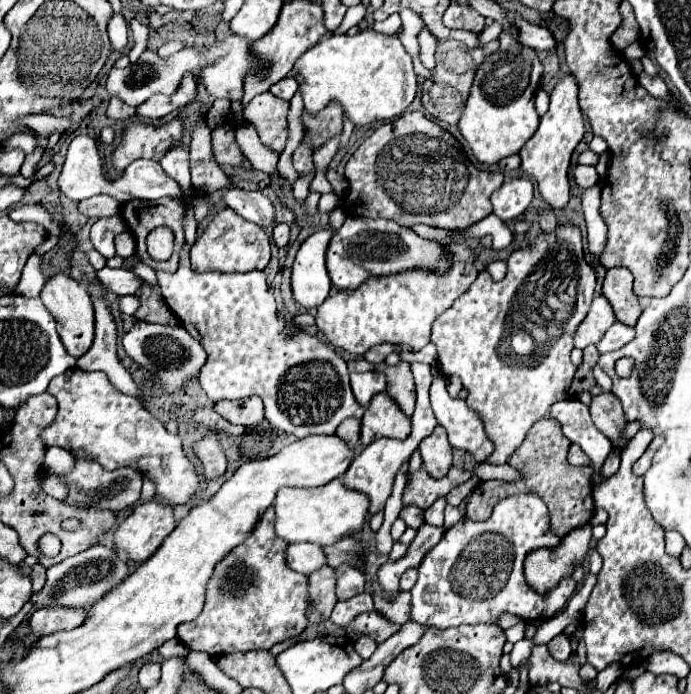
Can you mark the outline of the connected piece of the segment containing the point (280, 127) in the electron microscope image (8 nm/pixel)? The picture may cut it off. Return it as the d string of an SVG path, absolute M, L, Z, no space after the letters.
M269 91L253 97L247 107L243 105L243 117L253 123L261 141L275 151L283 151L287 141L287 111L289 103Z

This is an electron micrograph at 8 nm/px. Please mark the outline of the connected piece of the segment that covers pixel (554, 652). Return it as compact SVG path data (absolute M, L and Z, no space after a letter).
M557 635L547 643L547 649L551 653L551 657L555 657L557 661L567 661L571 657L571 645L565 639L565 635Z

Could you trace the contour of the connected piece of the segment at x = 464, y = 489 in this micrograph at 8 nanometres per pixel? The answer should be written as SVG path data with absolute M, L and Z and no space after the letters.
M472 477L462 485L455 487L446 495L447 503L458 507L460 503L473 492L473 489L475 489L479 483L481 483L480 479Z

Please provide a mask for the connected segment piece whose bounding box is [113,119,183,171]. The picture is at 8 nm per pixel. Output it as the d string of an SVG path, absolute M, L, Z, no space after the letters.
M179 119L169 121L167 125L153 125L153 123L141 123L131 125L123 133L123 141L113 153L113 163L117 171L123 171L129 163L133 163L139 157L149 157L159 161L171 145L175 145L181 137L183 123Z

